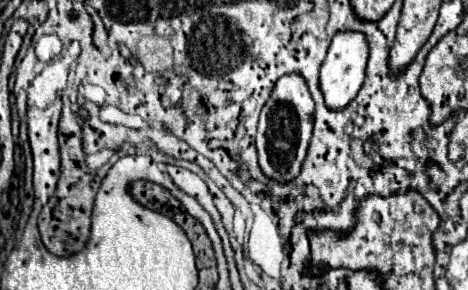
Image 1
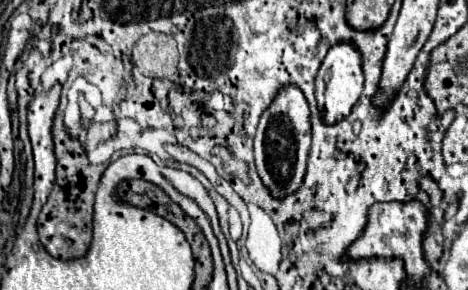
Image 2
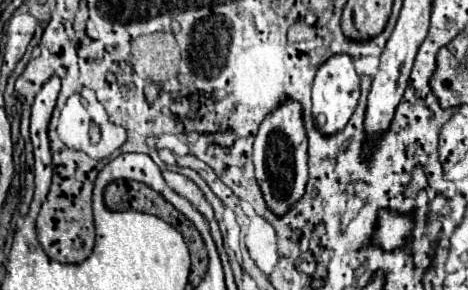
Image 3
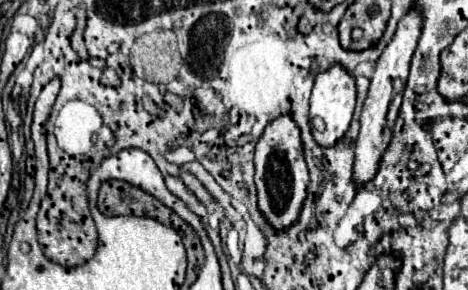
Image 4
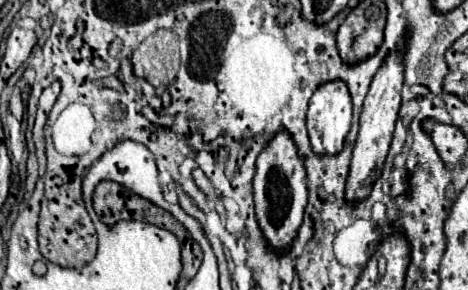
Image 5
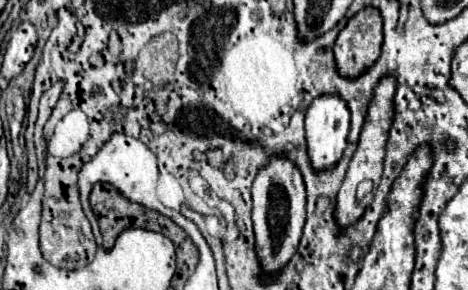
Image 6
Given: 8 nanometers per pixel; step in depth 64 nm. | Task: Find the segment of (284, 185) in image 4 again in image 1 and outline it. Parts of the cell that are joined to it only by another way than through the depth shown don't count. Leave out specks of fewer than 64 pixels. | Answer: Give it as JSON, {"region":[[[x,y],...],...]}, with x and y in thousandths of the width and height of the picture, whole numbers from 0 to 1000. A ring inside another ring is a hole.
{"region":[[[620,248],[615,262],[590,276],[573,352],[560,372],[547,462],[556,579],[568,607],[594,628],[615,628],[637,607],[667,469],[667,428],[671,428],[671,345],[667,324],[658,317],[650,262],[641,262],[641,248]]]}

